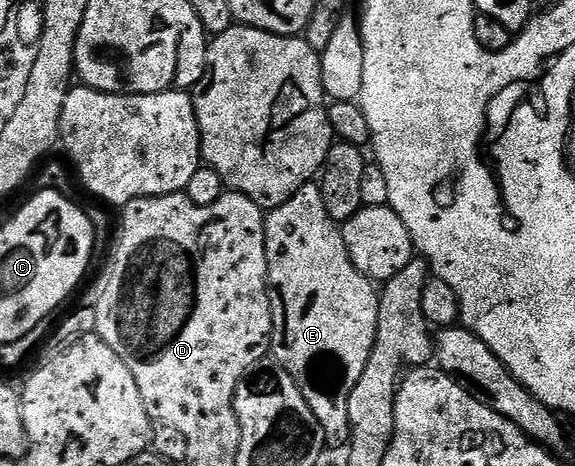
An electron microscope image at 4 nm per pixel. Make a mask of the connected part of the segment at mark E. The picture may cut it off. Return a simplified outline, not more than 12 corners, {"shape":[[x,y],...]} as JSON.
{"shape":[[318,184],[266,214],[270,352],[351,440],[379,289]]}

